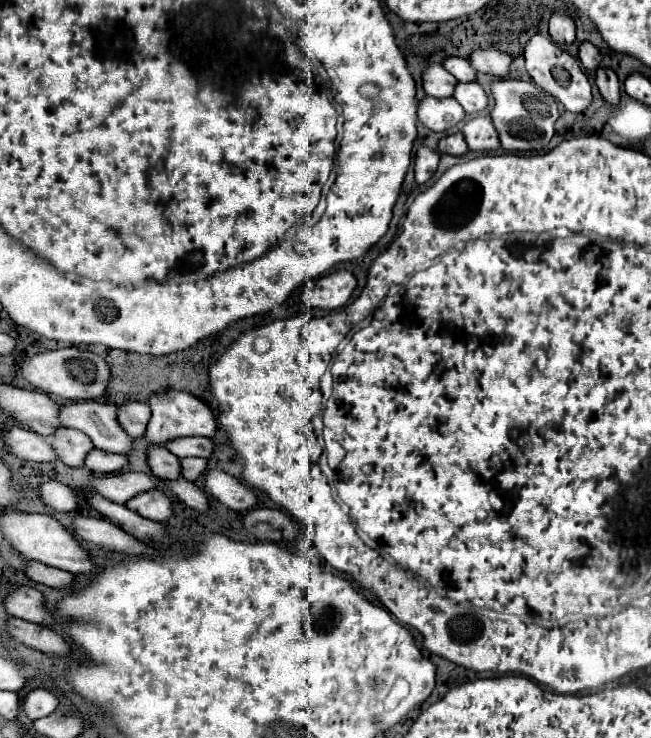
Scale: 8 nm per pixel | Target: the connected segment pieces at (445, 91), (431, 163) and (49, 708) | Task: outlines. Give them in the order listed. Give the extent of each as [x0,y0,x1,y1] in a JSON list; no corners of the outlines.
[[422,65,456,97],[414,147,440,183],[22,689,60,721]]

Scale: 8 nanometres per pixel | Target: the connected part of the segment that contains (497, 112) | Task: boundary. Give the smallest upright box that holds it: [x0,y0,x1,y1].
[490,79,558,153]

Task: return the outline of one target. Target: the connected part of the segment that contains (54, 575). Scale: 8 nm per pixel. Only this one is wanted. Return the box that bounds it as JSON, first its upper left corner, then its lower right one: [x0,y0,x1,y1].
[24,561,74,587]

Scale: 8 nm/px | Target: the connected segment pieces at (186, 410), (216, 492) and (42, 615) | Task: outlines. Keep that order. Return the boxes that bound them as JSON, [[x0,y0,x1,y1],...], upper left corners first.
[[146,391,216,445],[204,469,256,511],[4,585,56,627]]

